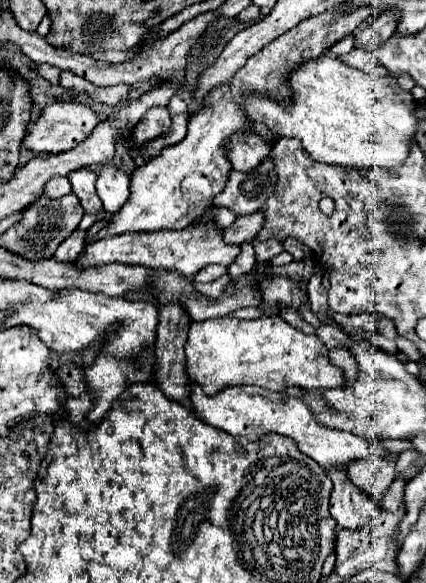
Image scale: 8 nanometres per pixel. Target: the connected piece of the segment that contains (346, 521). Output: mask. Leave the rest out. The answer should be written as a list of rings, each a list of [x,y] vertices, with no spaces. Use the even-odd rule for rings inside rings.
[[[330,472],[330,480],[334,482],[330,514],[336,520],[338,528],[358,530],[362,526],[368,526],[370,520],[380,514],[378,506],[366,500],[366,496],[362,496],[362,492],[350,484],[346,472]]]

